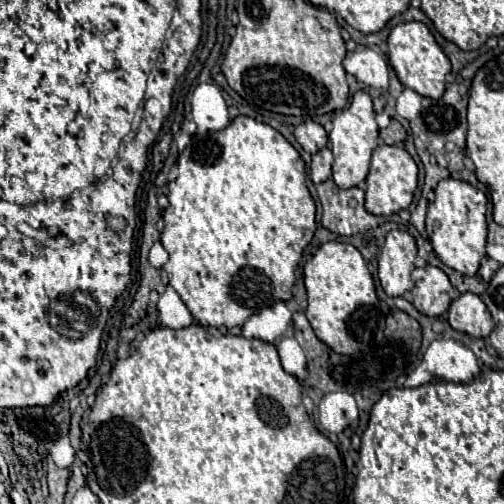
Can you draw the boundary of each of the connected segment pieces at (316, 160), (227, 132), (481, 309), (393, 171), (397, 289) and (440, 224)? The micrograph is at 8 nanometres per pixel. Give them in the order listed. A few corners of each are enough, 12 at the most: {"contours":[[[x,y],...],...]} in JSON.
{"contours":[[[332,150],[312,156],[310,178],[320,184],[332,176]],[[236,116],[168,186],[170,286],[202,326],[292,298],[316,206]],[[472,292],[450,304],[448,322],[476,338],[494,330],[486,304]],[[400,146],[374,150],[366,208],[376,216],[412,204],[418,166]],[[392,230],[378,258],[388,296],[412,290],[416,240]],[[446,178],[428,206],[436,256],[474,276],[486,256],[482,190]]]}

